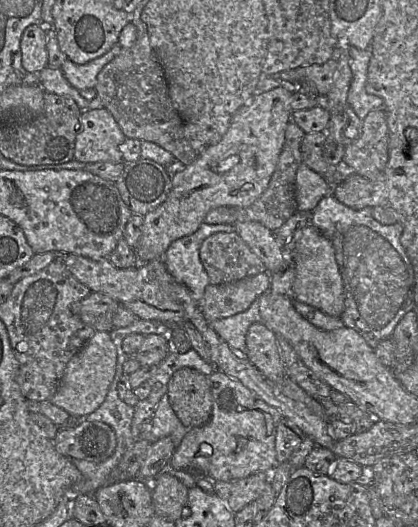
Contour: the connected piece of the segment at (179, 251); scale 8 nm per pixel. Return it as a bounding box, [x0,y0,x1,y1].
[163,222,236,308]

